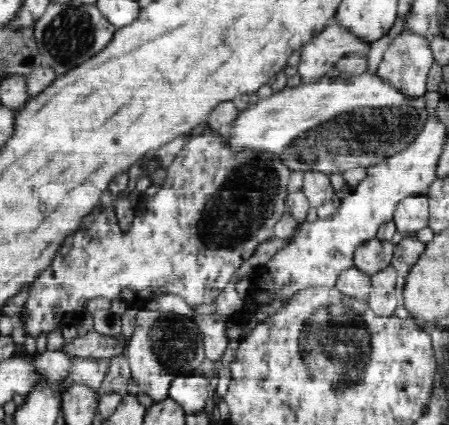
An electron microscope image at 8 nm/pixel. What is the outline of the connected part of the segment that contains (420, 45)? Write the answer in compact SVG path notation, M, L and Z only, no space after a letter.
M401 32L383 54L376 76L390 85L394 92L406 97L406 100L414 100L423 98L426 94L426 81L432 65L432 56L426 41L416 34Z

